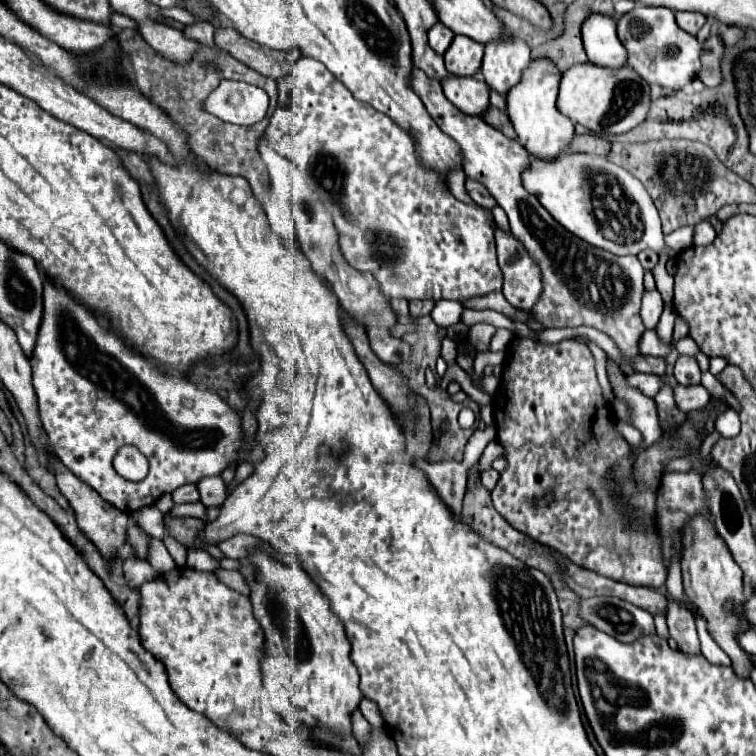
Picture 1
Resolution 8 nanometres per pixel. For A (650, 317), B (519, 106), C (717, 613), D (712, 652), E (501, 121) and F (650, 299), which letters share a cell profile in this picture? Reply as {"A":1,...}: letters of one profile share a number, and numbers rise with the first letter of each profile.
{"A":1,"B":2,"C":3,"D":4,"E":5,"F":1}

